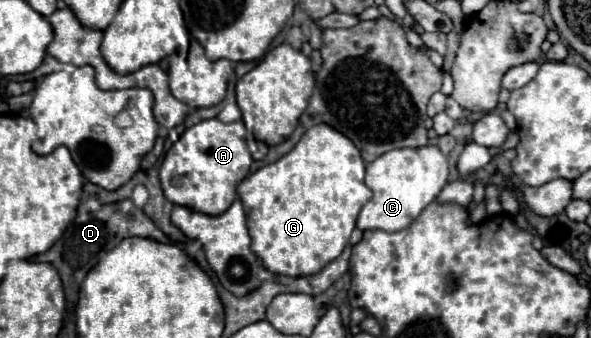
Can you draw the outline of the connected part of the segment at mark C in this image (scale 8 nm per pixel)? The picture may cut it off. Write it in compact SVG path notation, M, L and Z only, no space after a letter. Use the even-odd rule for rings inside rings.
M438 146L390 150L388 154L382 154L374 162L366 164L366 186L374 192L374 196L360 210L356 226L360 230L404 230L410 220L414 220L430 202L436 200L446 182L448 160Z

